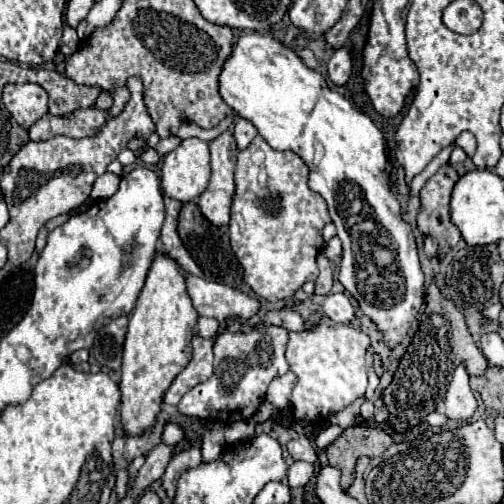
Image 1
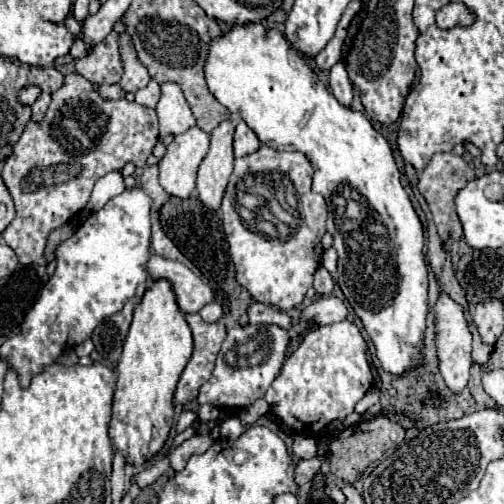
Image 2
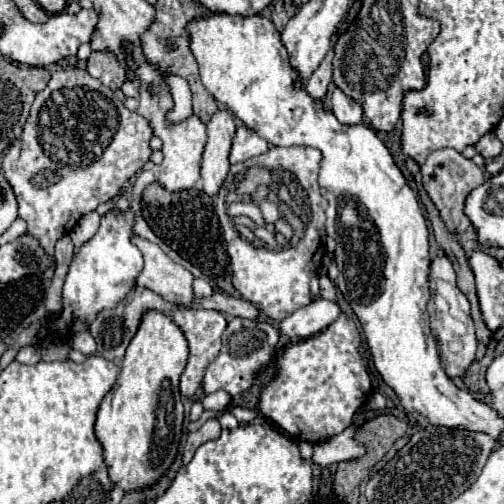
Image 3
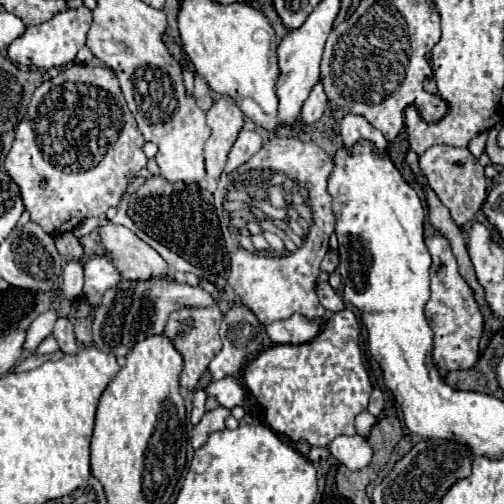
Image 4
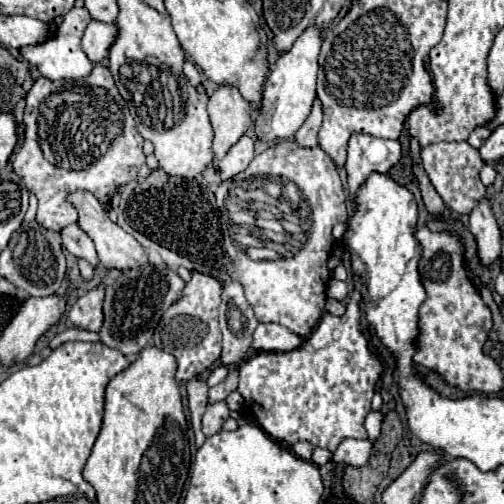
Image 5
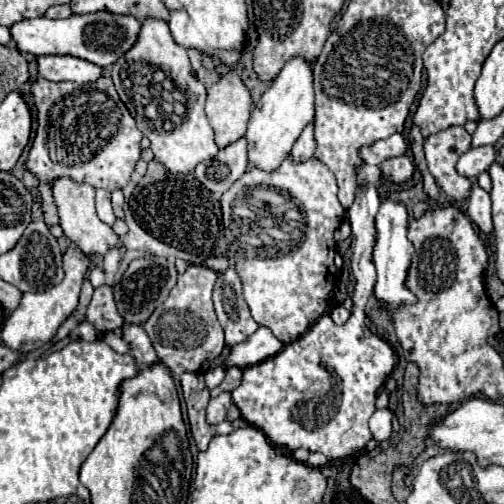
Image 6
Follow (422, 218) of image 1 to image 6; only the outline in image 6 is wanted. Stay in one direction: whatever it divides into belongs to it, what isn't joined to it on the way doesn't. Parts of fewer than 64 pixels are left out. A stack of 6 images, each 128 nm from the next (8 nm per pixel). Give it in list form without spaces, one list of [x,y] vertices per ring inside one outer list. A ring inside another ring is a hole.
[[[452,126],[440,130],[424,140],[426,162],[436,178],[438,186],[454,200],[464,200],[470,194],[472,180],[460,176],[456,172],[456,160],[470,150],[470,134],[464,126]]]

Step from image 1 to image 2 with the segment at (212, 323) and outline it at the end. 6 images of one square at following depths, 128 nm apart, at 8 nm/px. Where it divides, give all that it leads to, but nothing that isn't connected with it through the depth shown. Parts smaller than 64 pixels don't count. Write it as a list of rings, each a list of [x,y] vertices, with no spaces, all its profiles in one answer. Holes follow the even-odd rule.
[[[212,300],[208,302],[200,312],[198,312],[206,322],[216,322],[222,316],[222,302],[220,300]]]

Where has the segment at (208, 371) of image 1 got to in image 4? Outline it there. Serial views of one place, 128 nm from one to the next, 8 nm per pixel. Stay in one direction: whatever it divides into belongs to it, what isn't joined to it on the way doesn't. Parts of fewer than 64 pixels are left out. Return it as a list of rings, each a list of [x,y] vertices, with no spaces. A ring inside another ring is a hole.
[[[212,304],[208,308],[180,308],[180,310],[172,312],[172,316],[168,318],[166,328],[164,328],[164,336],[174,344],[174,348],[184,358],[184,370],[180,374],[180,386],[194,390],[202,372],[208,368],[210,360],[220,352],[220,348],[222,348],[222,340],[218,336],[220,320],[222,320],[222,312],[220,312],[218,304]]]

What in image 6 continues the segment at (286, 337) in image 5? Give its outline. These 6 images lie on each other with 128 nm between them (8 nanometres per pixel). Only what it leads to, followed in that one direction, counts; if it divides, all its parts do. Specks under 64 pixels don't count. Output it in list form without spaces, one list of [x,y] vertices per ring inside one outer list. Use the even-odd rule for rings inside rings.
[[[264,326],[258,328],[258,332],[254,332],[248,340],[236,344],[232,350],[230,350],[230,356],[224,364],[224,368],[232,368],[232,366],[238,366],[238,368],[248,368],[248,366],[254,366],[254,364],[260,364],[262,360],[278,354],[282,350],[282,342],[272,336],[272,332]]]

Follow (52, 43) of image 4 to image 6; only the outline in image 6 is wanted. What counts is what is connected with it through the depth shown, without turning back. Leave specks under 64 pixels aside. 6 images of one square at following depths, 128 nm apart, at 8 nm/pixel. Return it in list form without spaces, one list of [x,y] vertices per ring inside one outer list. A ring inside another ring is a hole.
[[[40,56],[38,58],[38,72],[46,80],[62,82],[70,80],[76,84],[96,82],[102,76],[102,68],[72,56]]]

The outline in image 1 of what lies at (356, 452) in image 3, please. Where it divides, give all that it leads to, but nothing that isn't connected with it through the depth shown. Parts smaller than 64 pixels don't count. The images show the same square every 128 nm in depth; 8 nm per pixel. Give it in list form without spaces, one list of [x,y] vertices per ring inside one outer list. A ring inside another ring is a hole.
[[[294,462],[290,468],[288,468],[288,486],[290,488],[298,488],[298,486],[304,486],[314,474],[314,466],[308,464],[308,462]]]

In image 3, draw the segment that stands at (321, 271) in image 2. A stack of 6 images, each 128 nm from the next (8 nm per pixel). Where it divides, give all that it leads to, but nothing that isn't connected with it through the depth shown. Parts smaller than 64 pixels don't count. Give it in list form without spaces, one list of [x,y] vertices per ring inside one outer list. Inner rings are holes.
[[[326,274],[320,276],[320,296],[326,300],[336,302],[336,286],[330,282],[330,278]]]

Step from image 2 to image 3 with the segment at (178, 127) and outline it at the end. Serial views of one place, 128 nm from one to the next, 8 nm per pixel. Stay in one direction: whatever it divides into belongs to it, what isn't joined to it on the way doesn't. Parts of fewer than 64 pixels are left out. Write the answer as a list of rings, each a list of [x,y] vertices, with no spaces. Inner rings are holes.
[[[172,76],[168,78],[168,84],[170,84],[172,98],[174,98],[174,110],[168,114],[168,120],[178,122],[178,120],[188,118],[192,114],[192,92],[190,92],[188,80],[180,76]]]

